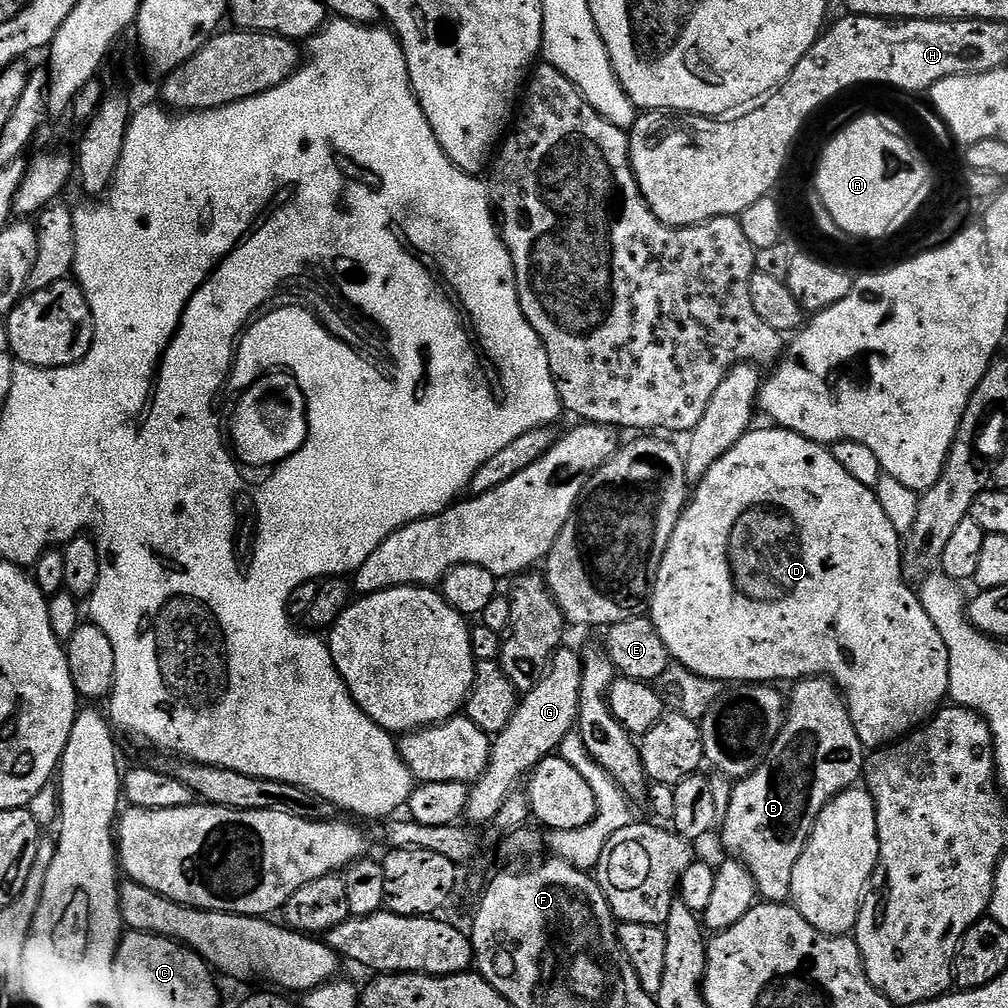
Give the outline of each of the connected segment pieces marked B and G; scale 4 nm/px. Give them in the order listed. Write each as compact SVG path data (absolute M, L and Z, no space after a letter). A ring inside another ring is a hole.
M805 678L793 688L796 689L792 696L790 692L790 707L782 734L778 734L764 764L744 780L735 781L736 789L729 800L727 797L726 811L722 816L725 846L735 859L746 862L752 869L756 891L768 902L784 902L791 897L794 866L798 866L798 858L802 858L802 850L812 837L818 814L822 814L824 807L839 792L853 787L859 781L856 779L859 776L861 779L866 772L866 749L848 712L844 693L827 678Z
M569 646L561 647L552 660L552 668L534 690L523 693L516 705L514 718L506 730L495 733L492 761L482 778L471 785L468 793L467 819L473 825L491 825L492 819L502 810L508 795L521 787L520 779L527 777L547 756L559 749L560 743L573 735L580 718L580 695L584 662L581 653Z

